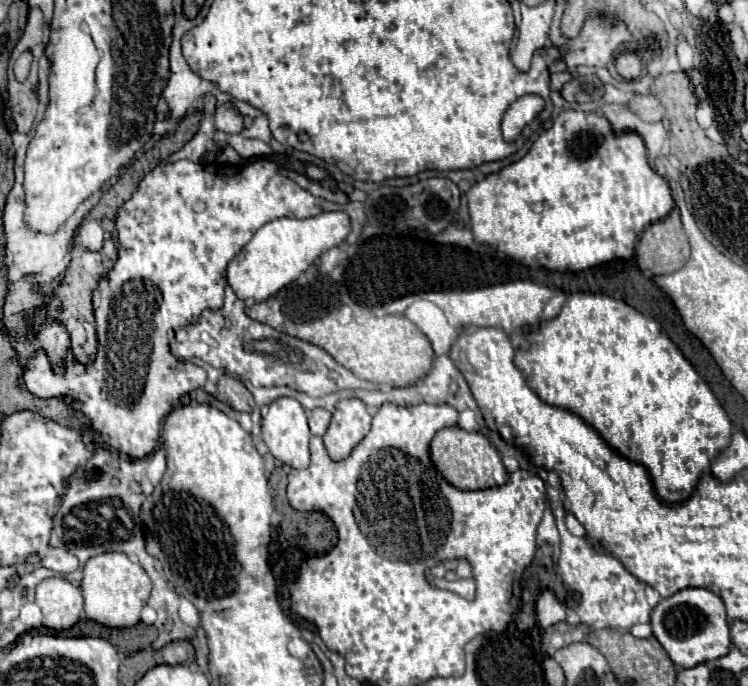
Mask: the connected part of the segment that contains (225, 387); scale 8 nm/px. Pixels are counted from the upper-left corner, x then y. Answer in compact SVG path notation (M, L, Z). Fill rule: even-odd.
M224 374L220 380L218 380L218 392L216 392L216 398L228 406L232 406L234 410L238 412L252 412L250 408L250 392L246 390L246 386L238 380L238 378L232 378L228 374Z

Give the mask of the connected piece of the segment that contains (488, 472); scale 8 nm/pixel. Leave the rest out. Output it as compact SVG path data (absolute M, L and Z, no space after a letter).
M450 426L440 430L430 442L430 460L436 470L446 478L448 484L460 490L482 490L502 486L508 480L508 472L500 460L496 448L486 440L486 436L478 432L466 432L458 426Z

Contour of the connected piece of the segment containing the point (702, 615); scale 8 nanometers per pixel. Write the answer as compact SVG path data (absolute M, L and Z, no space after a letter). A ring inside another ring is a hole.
M686 588L670 598L660 600L652 608L650 626L652 634L668 652L676 668L692 668L694 664L716 660L718 656L724 656L732 644L724 602L706 588Z

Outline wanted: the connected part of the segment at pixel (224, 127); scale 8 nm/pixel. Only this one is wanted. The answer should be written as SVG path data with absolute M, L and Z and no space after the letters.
M222 104L216 108L216 128L228 134L238 134L244 124L242 124L242 114L234 108L234 104Z

